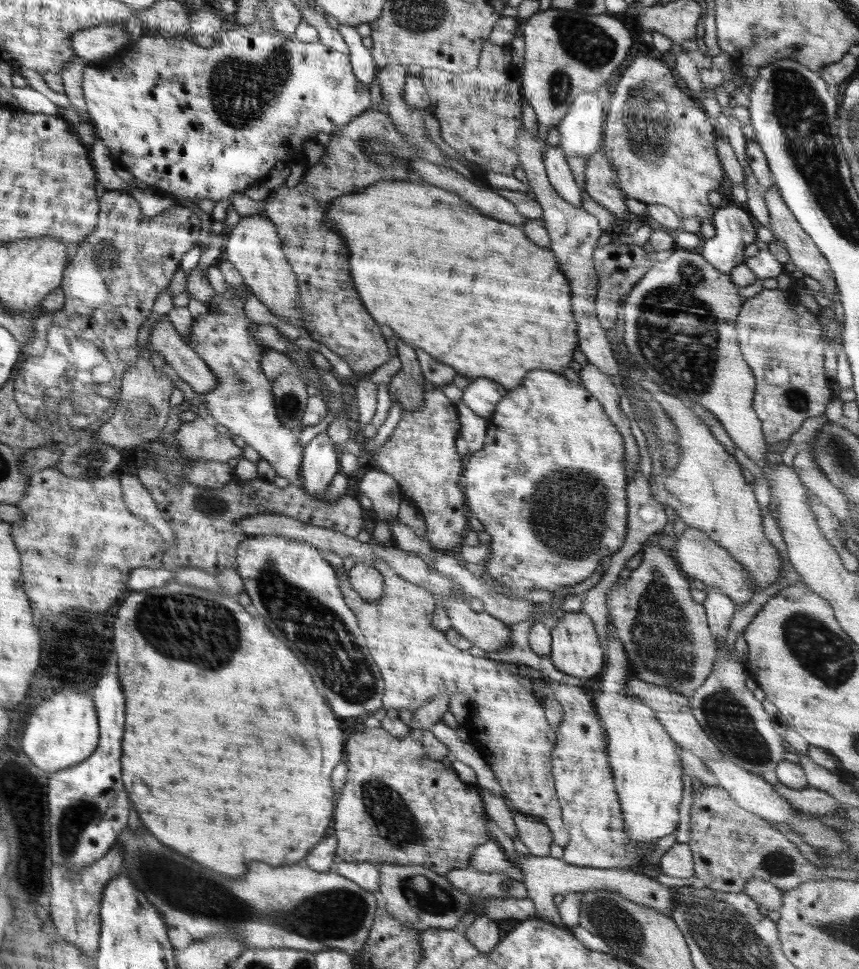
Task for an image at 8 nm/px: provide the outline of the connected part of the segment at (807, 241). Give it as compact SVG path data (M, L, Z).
M772 186L770 190L764 191L765 204L769 210L770 231L774 234L775 241L784 246L790 255L790 261L796 266L796 276L808 275L820 282L824 289L825 297L834 305L834 296L837 284L835 276L831 271L828 259L819 251L816 243L810 239L802 230L802 226L796 222L794 216L790 214L789 208L782 202L782 196L779 195L778 188Z

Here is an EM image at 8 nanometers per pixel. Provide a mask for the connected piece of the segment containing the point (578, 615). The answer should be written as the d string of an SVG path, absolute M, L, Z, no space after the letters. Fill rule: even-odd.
M560 610L556 624L552 624L551 652L548 656L552 665L560 672L574 676L582 681L582 685L596 678L604 666L604 650L600 645L592 619L578 611L567 613Z

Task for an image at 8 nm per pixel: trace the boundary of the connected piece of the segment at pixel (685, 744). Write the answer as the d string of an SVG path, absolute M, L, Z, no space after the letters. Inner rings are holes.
M690 708L680 713L656 711L654 716L679 748L691 752L703 761L723 757L717 746L706 736L699 722L694 719Z

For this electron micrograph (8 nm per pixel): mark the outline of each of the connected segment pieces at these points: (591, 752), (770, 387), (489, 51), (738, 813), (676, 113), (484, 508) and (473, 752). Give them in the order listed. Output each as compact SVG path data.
M561 684L555 691L556 700L564 708L564 718L557 726L557 741L554 745L551 757L552 774L555 791L561 806L561 819L569 834L569 841L563 847L564 859L568 864L579 867L626 868L637 871L645 871L650 863L643 857L651 854L654 843L632 843L625 831L625 820L619 798L612 780L608 760L607 739L601 721L594 710L594 704L584 692L582 686Z
M764 289L754 298L744 299L738 316L738 342L746 364L756 376L752 408L761 422L764 439L768 445L778 442L790 444L790 437L806 418L825 414L826 405L834 398L824 375L824 338L817 315L802 306L791 290Z
M489 40L483 44L478 68L466 73L452 73L430 67L420 72L429 94L428 108L440 124L444 142L466 158L469 166L477 164L486 173L512 175L518 166L517 138L522 125L522 70L512 63L512 48Z
M704 787L696 797L692 796L688 844L698 883L705 889L744 893L751 878L761 878L784 892L825 878L824 872L804 857L795 843L772 827L769 821L740 808L722 787Z
M638 56L624 72L624 76L618 80L616 84L616 90L612 94L612 100L607 101L605 105L605 127L603 132L603 147L608 157L610 166L616 170L618 175L618 186L622 190L625 198L638 199L640 202L647 205L664 205L671 208L675 214L680 217L694 217L700 220L710 220L710 224L713 224L712 218L714 218L715 208L710 205L708 200L708 193L712 191L718 191L723 180L724 170L722 164L719 162L718 153L716 153L715 138L717 131L716 120L708 117L705 111L701 110L692 98L688 98L678 86L676 86L676 80L670 72L670 68L666 68L660 60L656 58L650 58L650 56Z
M536 370L536 372L528 372L524 377L524 380L520 383L520 386L516 388L509 389L507 393L502 397L502 400L498 402L496 410L490 416L490 426L487 428L485 444L482 445L482 448L478 449L476 452L469 453L467 457L465 457L464 469L462 472L462 487L463 492L465 493L465 503L468 506L469 512L474 512L476 514L476 518L480 520L480 522L484 525L484 532L488 532L490 534L490 543L487 544L489 549L491 550L491 555L487 558L485 562L485 575L490 576L491 580L489 581L491 585L494 587L503 587L505 586L510 594L517 598L522 598L526 594L528 594L531 590L535 588L543 588L544 590L549 590L550 592L554 592L559 588L566 586L574 586L575 584L580 583L582 580L586 580L588 576L591 575L592 572L595 571L596 568L601 564L601 560L610 559L610 557L620 550L620 547L624 544L625 536L627 533L627 474L625 473L625 448L624 448L624 440L622 440L622 436L618 434L618 429L615 427L615 424L611 422L608 418L606 412L603 411L602 405L598 402L598 399L591 394L591 392L582 384L574 383L564 377L563 374L557 372L550 372L550 370Z
M442 720L438 721L430 732L449 748L449 757L474 769L478 778L478 786L504 797L500 785L494 779L494 773L490 769L487 757L481 749L477 748L472 742L468 742L467 739L462 740L458 732L448 727Z

